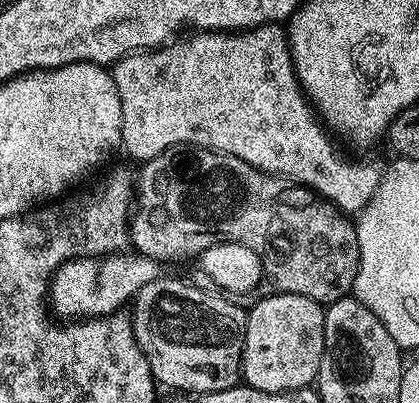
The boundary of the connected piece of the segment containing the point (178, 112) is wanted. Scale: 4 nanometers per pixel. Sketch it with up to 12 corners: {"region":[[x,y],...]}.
{"region":[[282,23],[113,64],[122,147],[240,157],[359,213]]}

